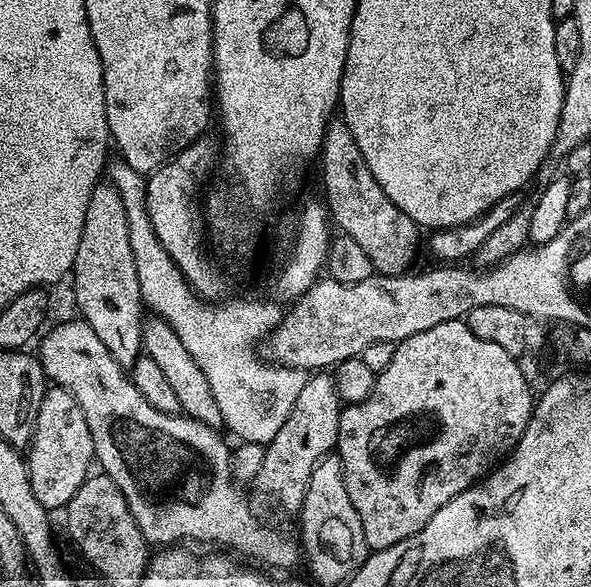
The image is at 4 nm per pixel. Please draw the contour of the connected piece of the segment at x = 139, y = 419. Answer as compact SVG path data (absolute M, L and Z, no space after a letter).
M77 320L77 322L61 322L54 328L54 330L48 330L49 329L46 329L44 331L43 337L40 339L40 342L42 342L41 351L39 351L41 366L45 370L46 379L48 379L52 385L62 386L67 392L71 392L71 396L75 396L79 408L83 408L83 416L87 420L87 428L91 428L91 440L93 441L93 452L96 461L99 463L99 466L101 462L100 469L117 485L119 492L123 492L123 496L127 500L127 508L131 508L131 516L135 516L135 524L139 524L139 532L143 532L146 543L153 544L153 542L161 542L157 544L193 544L189 542L210 542L210 544L213 545L210 547L224 548L226 551L232 552L234 555L240 556L242 559L250 558L250 560L245 559L250 563L262 562L265 566L278 566L281 570L291 569L292 566L296 564L297 558L299 562L298 543L294 541L294 539L292 542L287 535L280 534L277 530L272 530L267 523L261 522L259 515L253 514L252 504L245 499L245 494L241 491L244 489L238 485L233 476L231 446L228 446L228 444L217 435L218 431L214 429L214 427L199 424L194 418L164 414L155 408L151 408L151 404L147 404L147 400L141 395L137 385L133 383L132 377L126 372L126 369L122 368L119 363L116 362L115 357L113 357L111 352L107 350L106 345L99 340L99 337L92 331L92 328L86 321Z

